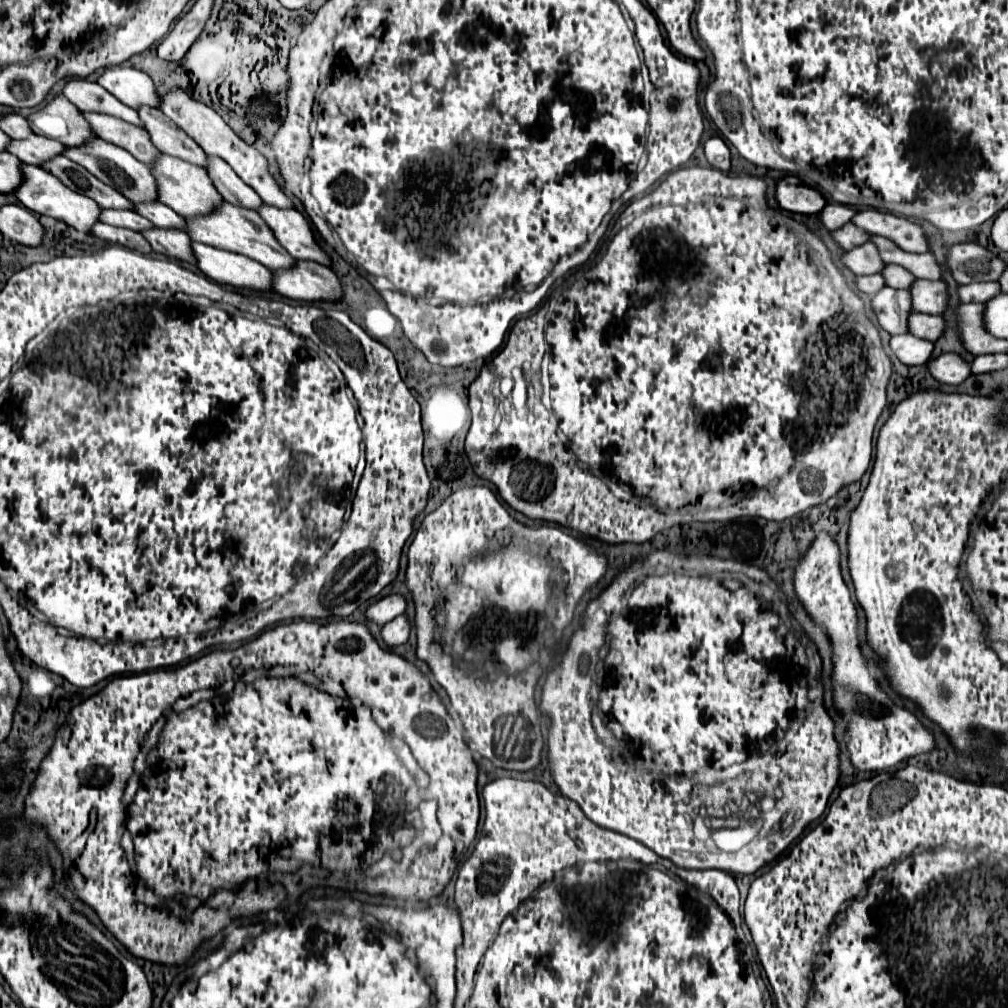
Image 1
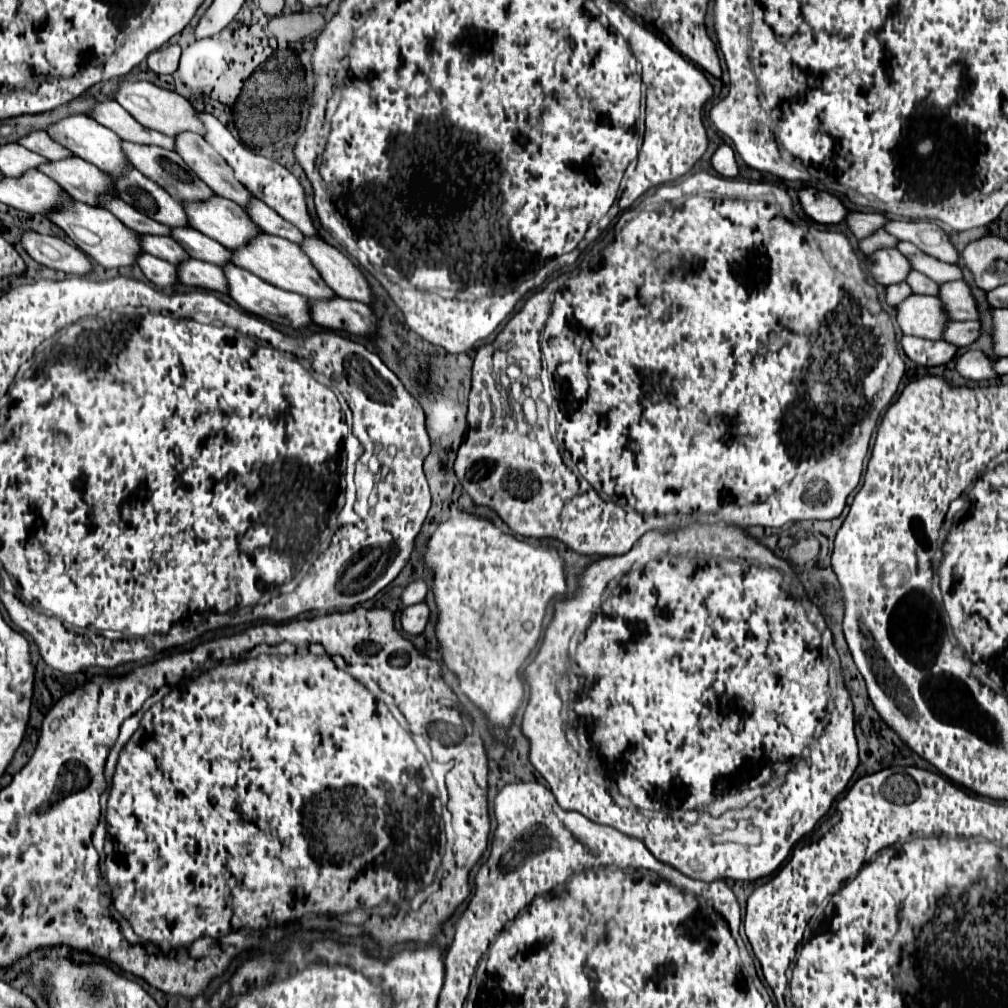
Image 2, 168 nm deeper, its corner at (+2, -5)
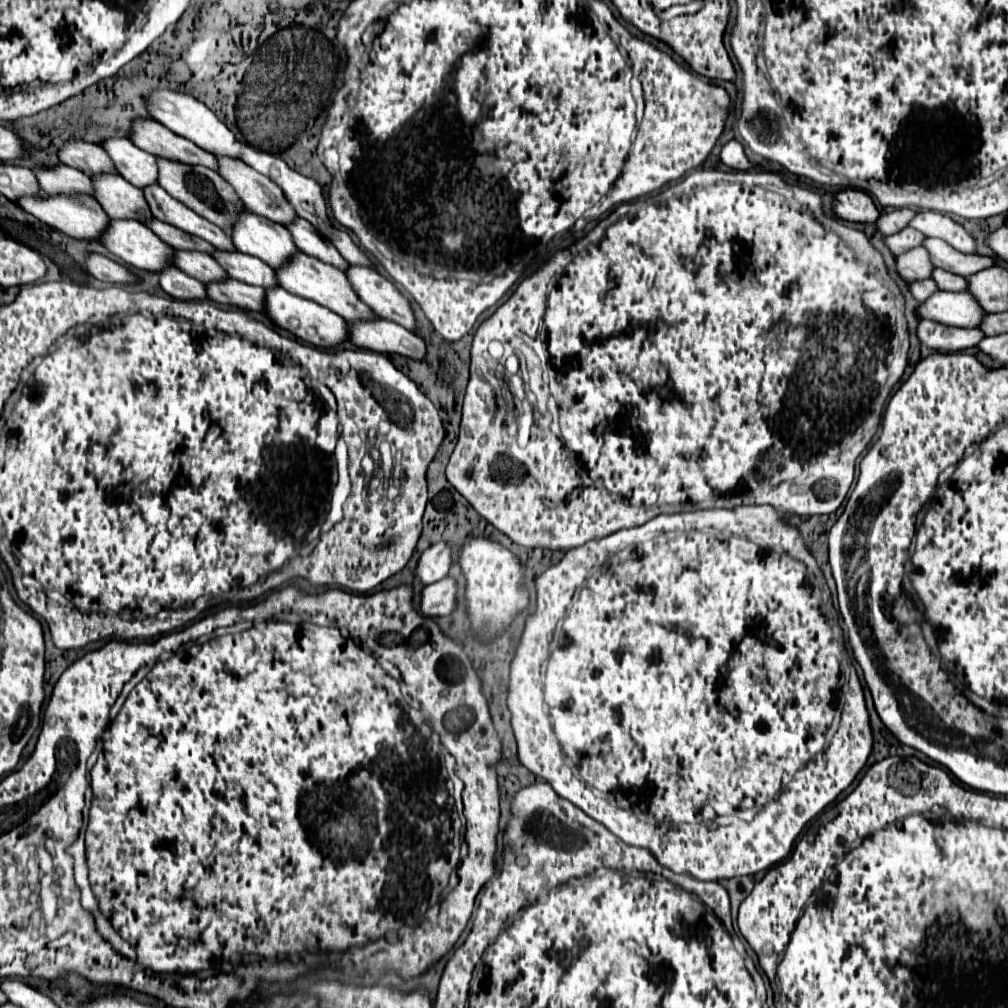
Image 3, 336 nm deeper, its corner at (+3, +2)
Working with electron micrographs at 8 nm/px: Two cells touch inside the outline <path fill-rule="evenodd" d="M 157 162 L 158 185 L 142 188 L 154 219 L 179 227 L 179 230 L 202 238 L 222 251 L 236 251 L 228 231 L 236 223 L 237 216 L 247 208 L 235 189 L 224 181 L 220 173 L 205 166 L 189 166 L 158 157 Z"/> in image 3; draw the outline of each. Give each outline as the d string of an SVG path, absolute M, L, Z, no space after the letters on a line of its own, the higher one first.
M157 157L157 162L158 186L162 186L172 198L179 199L184 206L194 210L196 214L219 226L225 232L230 231L241 212L247 211L243 201L240 201L239 195L235 193L235 189L224 181L220 173L215 173L205 166L189 166L166 158Z
M152 184L142 190L154 219L179 227L179 230L202 238L222 251L236 251L228 232L184 206L179 199L172 198L162 186Z

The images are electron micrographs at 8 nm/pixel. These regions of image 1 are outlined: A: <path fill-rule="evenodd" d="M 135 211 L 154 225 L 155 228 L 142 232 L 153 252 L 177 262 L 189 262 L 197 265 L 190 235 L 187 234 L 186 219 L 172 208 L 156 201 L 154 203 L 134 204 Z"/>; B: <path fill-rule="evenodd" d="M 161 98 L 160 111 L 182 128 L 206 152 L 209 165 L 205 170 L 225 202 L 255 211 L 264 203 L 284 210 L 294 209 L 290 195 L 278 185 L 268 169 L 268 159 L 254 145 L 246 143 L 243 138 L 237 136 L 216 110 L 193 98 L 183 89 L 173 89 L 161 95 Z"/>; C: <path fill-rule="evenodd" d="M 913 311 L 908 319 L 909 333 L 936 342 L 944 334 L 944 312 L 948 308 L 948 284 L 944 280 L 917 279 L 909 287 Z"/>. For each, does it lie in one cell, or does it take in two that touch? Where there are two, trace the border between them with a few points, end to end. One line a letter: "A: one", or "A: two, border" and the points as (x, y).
A: two, border (155, 227), (177, 228), (186, 232)
B: two, border (208, 156), (214, 155), (223, 159), (264, 202)
C: two, border (913, 311), (928, 313), (943, 315)

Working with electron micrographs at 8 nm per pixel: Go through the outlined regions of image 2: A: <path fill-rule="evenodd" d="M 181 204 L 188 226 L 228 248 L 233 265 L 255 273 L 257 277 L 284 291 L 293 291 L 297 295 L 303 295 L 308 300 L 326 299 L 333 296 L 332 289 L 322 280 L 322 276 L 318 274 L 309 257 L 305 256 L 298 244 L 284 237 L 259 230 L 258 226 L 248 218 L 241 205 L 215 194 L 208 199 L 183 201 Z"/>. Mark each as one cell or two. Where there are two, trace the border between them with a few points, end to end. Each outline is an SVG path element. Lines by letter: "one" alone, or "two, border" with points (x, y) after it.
A: two, border (261, 232), (258, 232), (243, 244), (230, 250)

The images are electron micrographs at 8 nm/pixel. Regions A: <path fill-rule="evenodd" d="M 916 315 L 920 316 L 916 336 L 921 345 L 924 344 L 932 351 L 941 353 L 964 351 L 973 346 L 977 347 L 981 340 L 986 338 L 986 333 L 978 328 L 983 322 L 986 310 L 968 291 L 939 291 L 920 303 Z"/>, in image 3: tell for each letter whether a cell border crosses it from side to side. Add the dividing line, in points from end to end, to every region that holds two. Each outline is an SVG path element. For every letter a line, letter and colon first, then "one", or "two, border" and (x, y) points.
A: two, border (920, 319), (927, 318), (958, 327), (977, 327)

